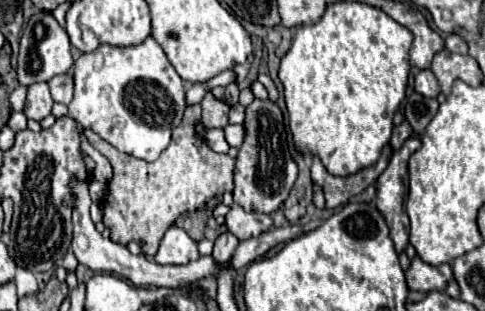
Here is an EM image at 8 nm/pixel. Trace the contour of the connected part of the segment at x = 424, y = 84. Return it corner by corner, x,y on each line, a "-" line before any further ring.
422,70
416,76
416,92
428,98
436,98
440,94
440,86
436,76
432,74
432,70

